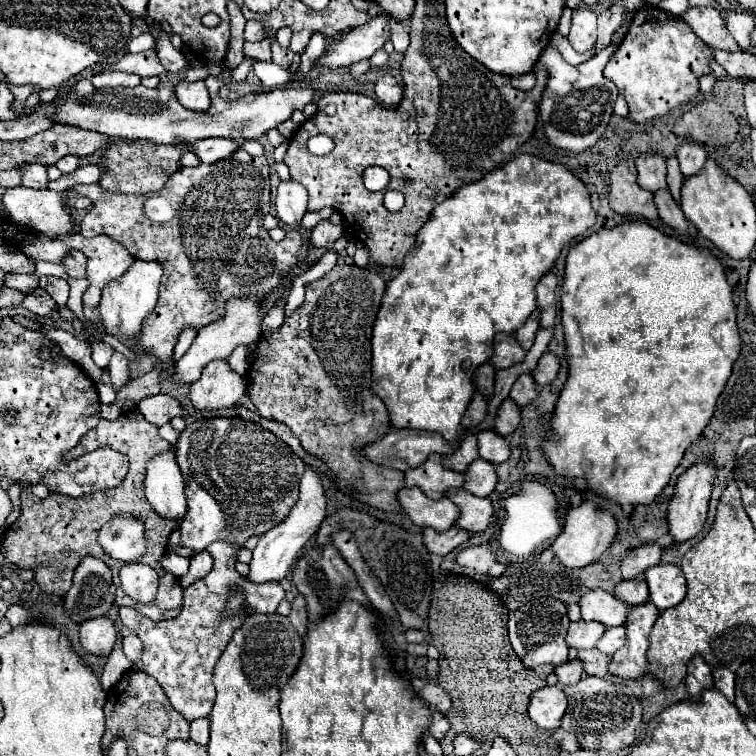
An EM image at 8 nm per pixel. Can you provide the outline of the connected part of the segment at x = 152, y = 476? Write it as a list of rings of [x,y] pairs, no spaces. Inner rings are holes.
[[[175,447],[159,453],[147,461],[145,495],[153,509],[169,519],[183,517],[187,511],[187,501],[183,493],[183,475],[175,459]]]

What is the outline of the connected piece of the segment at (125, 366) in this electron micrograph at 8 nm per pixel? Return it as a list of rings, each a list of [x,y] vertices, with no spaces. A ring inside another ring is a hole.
[[[113,353],[109,363],[109,375],[113,385],[123,385],[129,381],[129,361],[121,353]]]

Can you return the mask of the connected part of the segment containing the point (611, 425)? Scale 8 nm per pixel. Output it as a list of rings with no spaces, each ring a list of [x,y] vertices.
[[[643,221],[619,223],[613,229],[599,229],[593,235],[579,241],[571,247],[565,263],[565,277],[561,287],[561,323],[567,341],[567,361],[569,361],[569,379],[557,401],[557,417],[553,417],[553,435],[545,441],[545,455],[557,475],[569,479],[587,479],[589,489],[605,493],[611,501],[625,505],[649,505],[669,483],[671,473],[681,463],[685,449],[703,433],[707,423],[715,413],[715,405],[727,379],[733,371],[733,363],[741,351],[741,339],[737,329],[737,307],[733,303],[733,287],[727,281],[725,267],[721,261],[705,247],[687,245],[681,239],[669,237],[659,229]]]

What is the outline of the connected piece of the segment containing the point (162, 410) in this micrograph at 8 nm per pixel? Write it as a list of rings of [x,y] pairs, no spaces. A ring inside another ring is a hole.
[[[161,393],[145,397],[139,401],[137,409],[149,423],[155,423],[157,427],[169,423],[173,417],[187,417],[187,409],[177,399]]]

